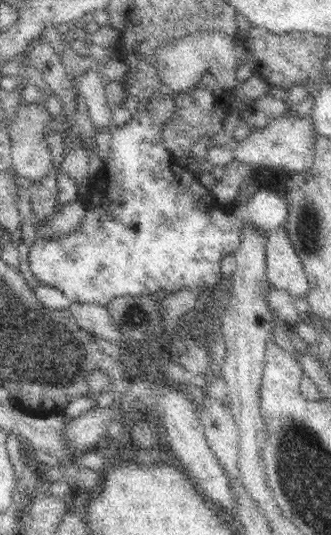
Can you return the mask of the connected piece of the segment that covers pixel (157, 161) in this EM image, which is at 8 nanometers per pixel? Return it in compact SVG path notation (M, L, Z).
M158 88L148 100L139 103L135 109L135 114L132 115L129 122L113 128L107 159L102 161L101 170L88 184L86 198L82 201L82 207L85 208L85 215L79 227L71 233L63 234L62 236L41 237L29 251L28 261L30 270L33 277L37 279L38 285L46 285L47 287L58 289L71 304L80 303L81 305L85 305L86 303L87 305L100 305L104 307L112 299L125 295L151 296L151 293L172 294L186 287L199 288L199 293L205 296L213 287L224 283L223 276L220 272L221 260L225 255L233 253L237 249L240 233L245 226L257 226L257 228L263 228L265 232L272 232L278 227L285 226L287 223L287 202L282 197L279 197L275 191L261 187L244 208L221 205L212 196L209 188L201 184L198 178L193 175L193 172L189 171L185 167L185 164L169 151L169 148L165 145L163 131L165 131L167 125L171 125L171 123L177 121L177 102L175 102L175 98L168 95L169 93L166 94Z

